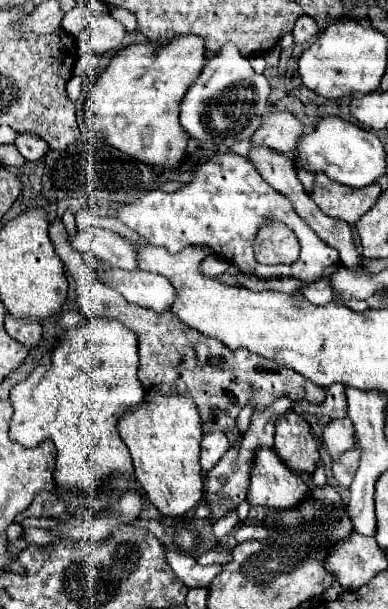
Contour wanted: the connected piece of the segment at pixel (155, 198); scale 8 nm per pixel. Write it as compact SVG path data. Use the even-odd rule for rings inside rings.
M216 153L206 163L198 165L192 179L178 191L168 195L142 195L130 205L114 205L114 217L120 219L128 229L144 237L150 245L164 247L170 253L178 253L188 245L208 247L220 259L238 267L244 275L260 279L320 279L324 269L336 267L340 255L336 249L326 245L302 217L296 215L290 199L270 187L248 157L238 153ZM266 218L286 223L300 241L300 257L292 265L260 265L252 253L252 239L262 227Z

